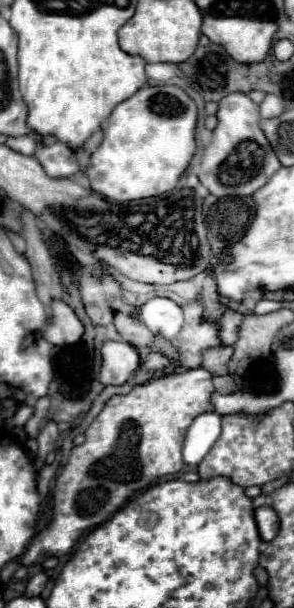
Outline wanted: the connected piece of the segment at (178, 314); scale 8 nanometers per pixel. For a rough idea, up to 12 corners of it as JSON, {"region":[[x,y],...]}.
{"region":[[169,298],[141,306],[141,322],[163,340],[183,328],[183,310]]}

